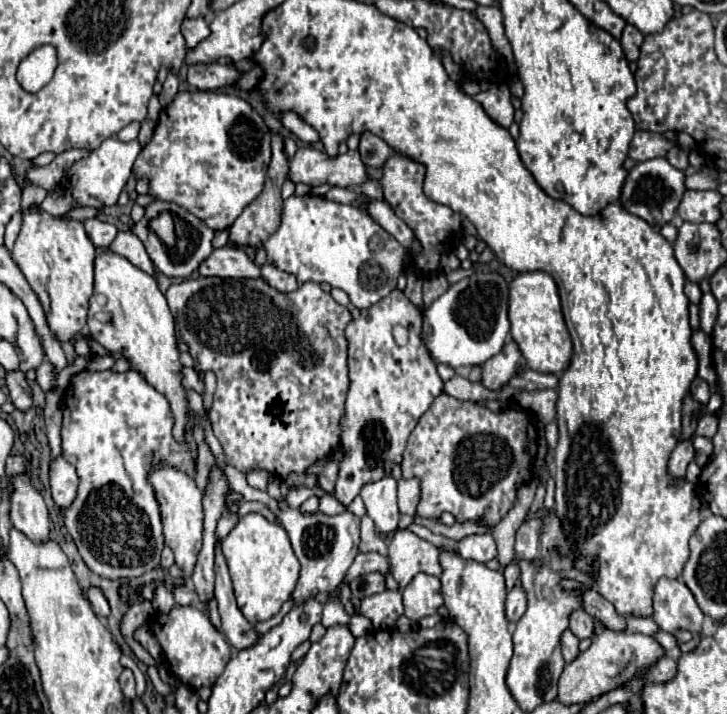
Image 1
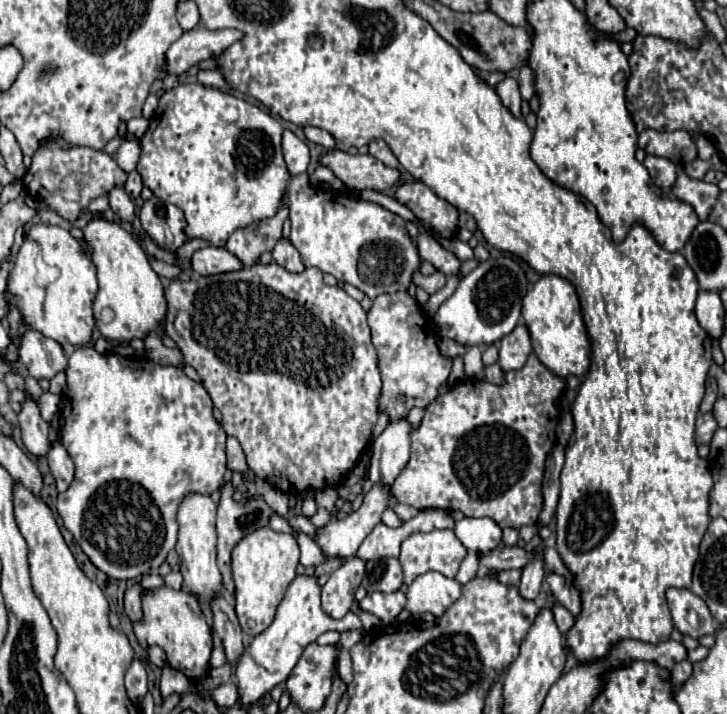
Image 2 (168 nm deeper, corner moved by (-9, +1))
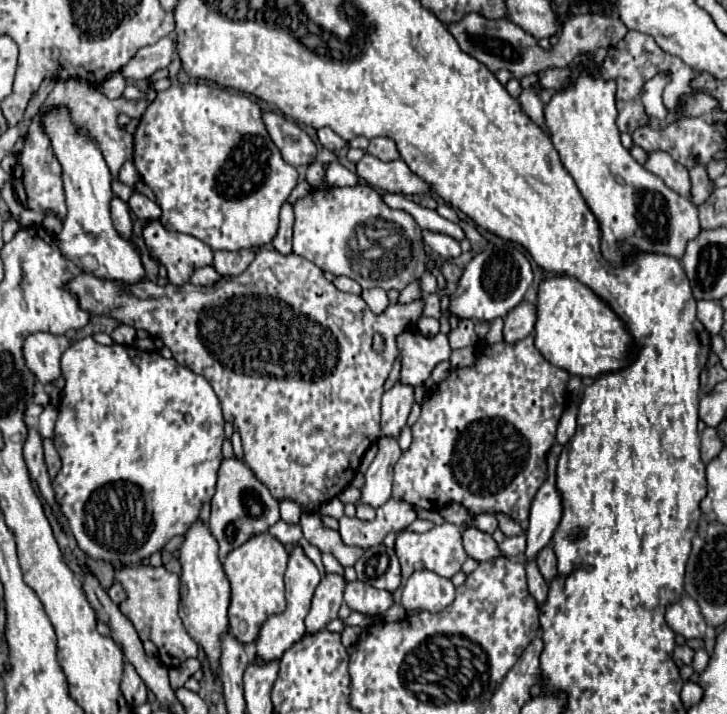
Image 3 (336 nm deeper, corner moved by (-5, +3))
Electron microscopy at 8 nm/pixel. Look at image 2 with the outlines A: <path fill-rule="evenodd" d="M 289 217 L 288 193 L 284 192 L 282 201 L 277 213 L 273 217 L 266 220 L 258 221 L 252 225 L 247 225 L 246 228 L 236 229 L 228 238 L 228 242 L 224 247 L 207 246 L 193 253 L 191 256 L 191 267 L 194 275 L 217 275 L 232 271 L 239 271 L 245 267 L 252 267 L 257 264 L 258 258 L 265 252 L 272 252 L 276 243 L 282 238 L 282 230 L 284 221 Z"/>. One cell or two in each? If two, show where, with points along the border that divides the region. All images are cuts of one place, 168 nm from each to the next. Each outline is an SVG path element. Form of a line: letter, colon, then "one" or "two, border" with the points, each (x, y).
A: two, border (224, 246), (235, 256), (245, 266)

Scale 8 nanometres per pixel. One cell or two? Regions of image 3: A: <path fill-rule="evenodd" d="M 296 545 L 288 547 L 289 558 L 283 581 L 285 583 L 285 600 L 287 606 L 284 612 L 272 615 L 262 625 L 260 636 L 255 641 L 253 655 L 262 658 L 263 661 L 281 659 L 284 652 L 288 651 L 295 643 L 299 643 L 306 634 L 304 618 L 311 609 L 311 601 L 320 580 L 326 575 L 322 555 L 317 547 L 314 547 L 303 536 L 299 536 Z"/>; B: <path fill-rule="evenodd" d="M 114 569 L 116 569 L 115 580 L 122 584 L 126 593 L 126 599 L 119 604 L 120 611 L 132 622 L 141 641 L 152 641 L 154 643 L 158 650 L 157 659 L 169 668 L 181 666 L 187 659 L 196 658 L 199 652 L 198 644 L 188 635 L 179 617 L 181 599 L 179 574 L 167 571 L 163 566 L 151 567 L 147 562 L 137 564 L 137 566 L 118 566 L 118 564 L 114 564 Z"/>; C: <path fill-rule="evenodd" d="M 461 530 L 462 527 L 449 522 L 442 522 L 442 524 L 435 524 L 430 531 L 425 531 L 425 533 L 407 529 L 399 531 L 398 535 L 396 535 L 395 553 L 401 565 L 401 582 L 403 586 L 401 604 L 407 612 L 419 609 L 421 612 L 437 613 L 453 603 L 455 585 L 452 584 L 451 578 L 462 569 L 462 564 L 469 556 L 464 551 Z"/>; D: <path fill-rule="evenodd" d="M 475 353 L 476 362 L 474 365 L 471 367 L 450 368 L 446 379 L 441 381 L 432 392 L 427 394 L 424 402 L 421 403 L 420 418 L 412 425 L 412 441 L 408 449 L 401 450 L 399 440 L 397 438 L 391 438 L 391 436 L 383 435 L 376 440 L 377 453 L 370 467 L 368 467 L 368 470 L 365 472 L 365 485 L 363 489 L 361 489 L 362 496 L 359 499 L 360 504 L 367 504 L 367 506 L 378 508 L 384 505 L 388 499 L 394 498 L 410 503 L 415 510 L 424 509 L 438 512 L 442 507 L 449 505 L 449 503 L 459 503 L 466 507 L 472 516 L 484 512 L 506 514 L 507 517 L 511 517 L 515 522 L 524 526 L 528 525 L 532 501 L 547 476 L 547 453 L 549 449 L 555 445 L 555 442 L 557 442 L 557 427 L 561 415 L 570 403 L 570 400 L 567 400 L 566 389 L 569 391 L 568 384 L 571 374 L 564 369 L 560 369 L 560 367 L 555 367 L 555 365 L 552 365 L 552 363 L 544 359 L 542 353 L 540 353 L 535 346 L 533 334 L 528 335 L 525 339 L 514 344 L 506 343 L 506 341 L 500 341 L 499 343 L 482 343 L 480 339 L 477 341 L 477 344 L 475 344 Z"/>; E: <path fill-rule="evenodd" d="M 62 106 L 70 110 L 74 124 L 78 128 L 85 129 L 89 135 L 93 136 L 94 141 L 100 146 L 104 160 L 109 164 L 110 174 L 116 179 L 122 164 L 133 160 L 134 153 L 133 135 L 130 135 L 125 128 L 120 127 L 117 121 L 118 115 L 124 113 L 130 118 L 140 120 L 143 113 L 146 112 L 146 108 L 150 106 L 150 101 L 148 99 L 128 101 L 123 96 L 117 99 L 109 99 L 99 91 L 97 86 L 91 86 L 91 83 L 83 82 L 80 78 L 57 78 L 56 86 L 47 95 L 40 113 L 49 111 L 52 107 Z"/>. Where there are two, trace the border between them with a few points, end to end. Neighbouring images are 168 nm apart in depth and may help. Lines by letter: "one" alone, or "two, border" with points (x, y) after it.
A: two, border (296, 543), (315, 565), (322, 577)
B: one
C: two, border (450, 579), (433, 570), (421, 568), (416, 570), (402, 583)
D: two, border (402, 450), (392, 467), (391, 497)
E: one

